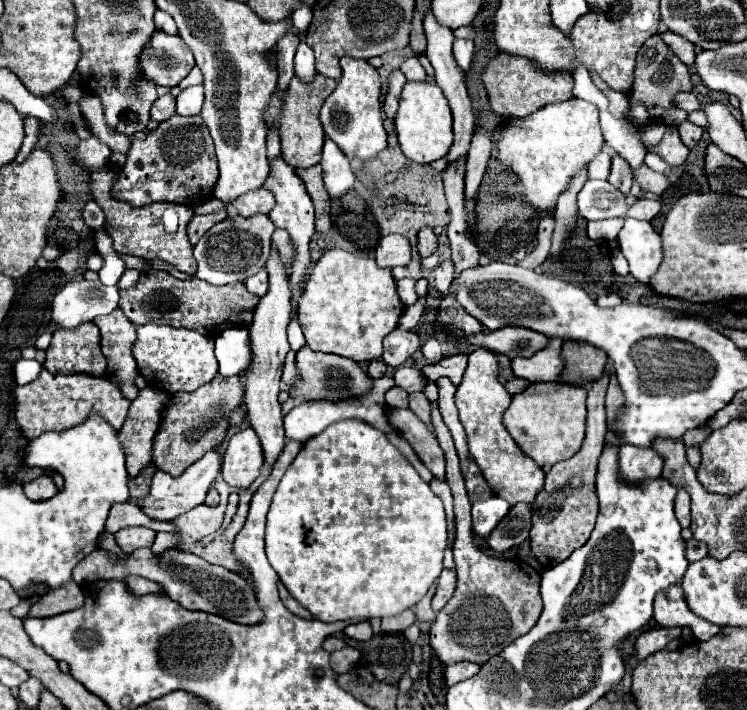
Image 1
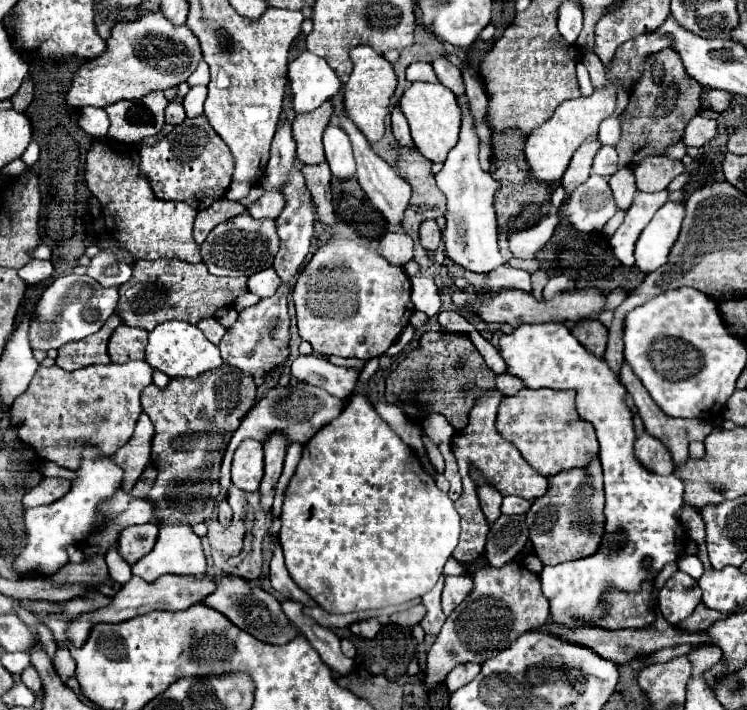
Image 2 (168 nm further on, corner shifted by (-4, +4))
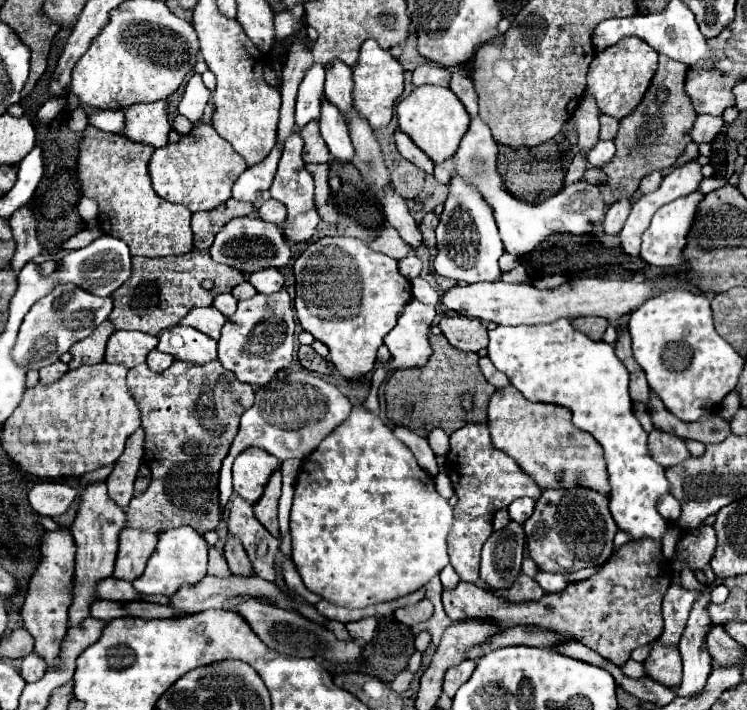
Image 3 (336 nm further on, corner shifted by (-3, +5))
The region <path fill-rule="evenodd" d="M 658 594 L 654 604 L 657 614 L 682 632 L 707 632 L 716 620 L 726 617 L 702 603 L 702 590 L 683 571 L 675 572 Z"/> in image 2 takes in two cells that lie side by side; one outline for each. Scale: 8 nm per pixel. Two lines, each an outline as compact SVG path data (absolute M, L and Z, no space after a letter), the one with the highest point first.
M683 571L675 572L675 574L665 582L665 586L661 588L658 594L657 601L654 604L655 609L657 609L657 614L660 614L667 622L674 625L691 616L695 607L699 605L699 603L702 603L702 590L699 588L699 585L697 585L696 580Z
M699 603L691 616L687 619L679 621L676 628L682 632L707 632L711 624L716 623L716 620L725 618L726 615L720 614L717 610L710 610L705 604Z

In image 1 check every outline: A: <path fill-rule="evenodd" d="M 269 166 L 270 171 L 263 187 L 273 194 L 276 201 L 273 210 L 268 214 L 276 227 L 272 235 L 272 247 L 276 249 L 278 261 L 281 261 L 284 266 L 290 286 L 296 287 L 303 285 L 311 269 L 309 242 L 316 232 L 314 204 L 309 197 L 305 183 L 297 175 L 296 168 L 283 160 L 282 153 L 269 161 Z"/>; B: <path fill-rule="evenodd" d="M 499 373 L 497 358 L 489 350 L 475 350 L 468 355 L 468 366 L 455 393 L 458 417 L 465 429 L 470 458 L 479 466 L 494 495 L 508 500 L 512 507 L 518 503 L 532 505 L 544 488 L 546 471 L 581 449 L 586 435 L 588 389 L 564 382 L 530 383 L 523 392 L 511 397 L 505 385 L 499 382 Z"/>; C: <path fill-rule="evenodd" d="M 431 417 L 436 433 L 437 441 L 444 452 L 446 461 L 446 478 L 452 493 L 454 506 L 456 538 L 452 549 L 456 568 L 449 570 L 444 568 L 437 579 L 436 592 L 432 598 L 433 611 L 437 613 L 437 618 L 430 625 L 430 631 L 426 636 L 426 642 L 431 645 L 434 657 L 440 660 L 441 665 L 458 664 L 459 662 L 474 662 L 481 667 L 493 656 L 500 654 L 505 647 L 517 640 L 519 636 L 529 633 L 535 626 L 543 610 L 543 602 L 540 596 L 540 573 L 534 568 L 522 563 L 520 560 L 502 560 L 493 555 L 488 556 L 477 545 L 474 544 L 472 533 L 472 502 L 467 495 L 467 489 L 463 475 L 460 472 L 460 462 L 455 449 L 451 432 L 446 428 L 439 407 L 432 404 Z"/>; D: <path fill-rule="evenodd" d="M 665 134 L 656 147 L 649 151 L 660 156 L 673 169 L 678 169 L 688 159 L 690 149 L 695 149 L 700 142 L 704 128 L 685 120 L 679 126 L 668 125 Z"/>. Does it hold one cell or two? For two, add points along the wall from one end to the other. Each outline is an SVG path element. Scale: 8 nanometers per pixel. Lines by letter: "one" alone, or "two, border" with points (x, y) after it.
A: two, border (276, 228), (281, 227), (289, 234), (295, 250), (289, 279)
B: two, border (512, 397), (510, 404), (502, 414), (502, 425), (516, 445), (545, 471)
C: two, border (455, 569), (456, 583), (454, 592), (438, 613)
D: two, border (676, 126), (678, 136), (690, 148)

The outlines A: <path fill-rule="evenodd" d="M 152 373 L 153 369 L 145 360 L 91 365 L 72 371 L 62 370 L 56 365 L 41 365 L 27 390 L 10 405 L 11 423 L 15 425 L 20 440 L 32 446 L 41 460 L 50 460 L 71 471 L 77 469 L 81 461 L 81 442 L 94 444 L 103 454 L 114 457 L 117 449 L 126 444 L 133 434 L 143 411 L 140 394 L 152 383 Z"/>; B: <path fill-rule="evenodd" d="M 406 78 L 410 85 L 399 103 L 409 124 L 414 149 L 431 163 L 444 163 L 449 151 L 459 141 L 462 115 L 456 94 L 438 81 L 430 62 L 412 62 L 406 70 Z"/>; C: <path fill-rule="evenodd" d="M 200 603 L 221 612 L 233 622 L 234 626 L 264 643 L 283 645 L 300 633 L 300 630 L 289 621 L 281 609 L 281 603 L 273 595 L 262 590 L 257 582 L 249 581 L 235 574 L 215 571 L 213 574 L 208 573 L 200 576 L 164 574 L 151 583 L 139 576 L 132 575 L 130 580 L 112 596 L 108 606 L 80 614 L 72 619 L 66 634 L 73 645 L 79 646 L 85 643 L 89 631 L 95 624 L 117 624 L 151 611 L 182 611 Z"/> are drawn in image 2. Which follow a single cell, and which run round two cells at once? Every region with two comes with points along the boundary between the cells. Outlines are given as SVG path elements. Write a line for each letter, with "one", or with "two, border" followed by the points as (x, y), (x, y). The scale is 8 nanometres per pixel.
A: one
B: two, border (437, 81), (412, 81), (410, 83)
C: two, border (212, 574), (211, 578), (214, 581), (213, 590), (202, 602)

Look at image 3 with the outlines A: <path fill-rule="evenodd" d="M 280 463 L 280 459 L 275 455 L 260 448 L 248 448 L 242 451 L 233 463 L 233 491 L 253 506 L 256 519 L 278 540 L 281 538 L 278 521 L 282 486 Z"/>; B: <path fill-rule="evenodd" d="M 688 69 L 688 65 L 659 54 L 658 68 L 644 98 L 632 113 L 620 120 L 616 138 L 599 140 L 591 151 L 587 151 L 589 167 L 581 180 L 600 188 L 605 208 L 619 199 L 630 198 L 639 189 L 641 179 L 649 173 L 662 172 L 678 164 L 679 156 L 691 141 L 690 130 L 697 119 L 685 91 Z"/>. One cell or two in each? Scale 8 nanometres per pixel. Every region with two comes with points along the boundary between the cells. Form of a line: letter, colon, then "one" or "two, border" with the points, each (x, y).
A: two, border (279, 470), (269, 478), (262, 495), (254, 506)
B: two, border (613, 139), (615, 153), (609, 161), (601, 166), (589, 166)

